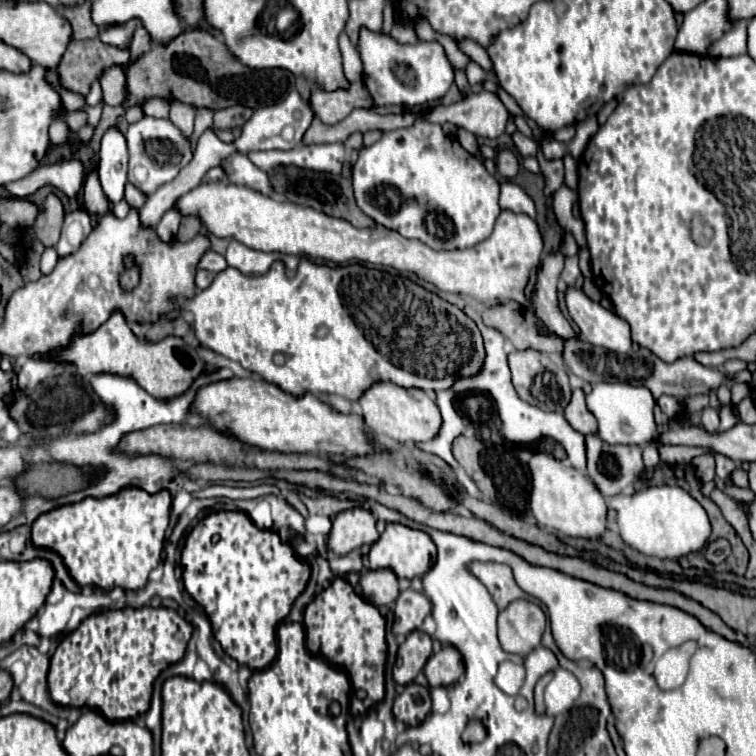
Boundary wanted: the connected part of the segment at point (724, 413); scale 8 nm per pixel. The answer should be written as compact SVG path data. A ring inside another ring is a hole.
M722 407L720 409L720 431L726 431L730 427L734 427L738 423L738 419L730 413L730 407Z

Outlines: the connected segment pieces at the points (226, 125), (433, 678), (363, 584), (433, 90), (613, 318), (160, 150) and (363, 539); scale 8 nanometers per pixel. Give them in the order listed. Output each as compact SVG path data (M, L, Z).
M234 105L226 107L214 113L214 129L230 129L230 127L242 127L250 117L254 109L244 107L244 105Z
M442 647L438 653L434 653L426 667L424 667L426 679L430 687L438 685L452 685L464 675L464 663L462 663L462 653L456 647Z
M368 571L360 579L360 593L372 605L390 605L400 595L398 577L394 571Z
M362 27L362 35L356 47L364 65L364 85L370 91L374 103L380 107L406 105L424 109L440 101L454 85L454 69L450 67L438 41L402 45L386 33L366 31L366 27Z
M566 287L564 299L570 317L580 327L580 337L596 347L612 353L628 353L632 349L630 327L614 311L592 301L582 289Z
M142 117L140 121L132 123L126 131L130 163L128 163L128 181L136 185L146 195L154 193L164 183L170 183L186 163L194 157L192 143L184 133L170 121L170 119L156 119L156 117Z
M354 507L334 517L328 549L336 555L346 555L356 547L376 543L378 537L376 517L364 507Z

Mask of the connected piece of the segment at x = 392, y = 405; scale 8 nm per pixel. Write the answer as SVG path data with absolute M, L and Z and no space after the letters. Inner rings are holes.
M382 381L374 383L364 391L364 395L356 401L362 411L362 419L370 425L370 429L378 435L388 435L390 439L398 443L418 443L418 441L430 441L438 427L440 427L440 411L434 403L434 393L422 391L422 389L404 389L396 383Z

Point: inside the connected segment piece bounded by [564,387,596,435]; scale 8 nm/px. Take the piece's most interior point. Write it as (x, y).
(575, 412)

